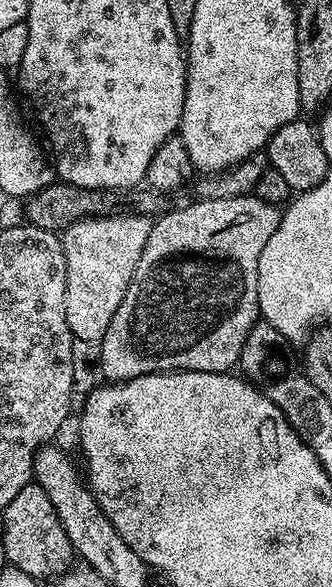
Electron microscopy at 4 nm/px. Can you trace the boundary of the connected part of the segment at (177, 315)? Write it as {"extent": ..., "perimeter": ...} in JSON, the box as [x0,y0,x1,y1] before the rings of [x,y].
{"extent":[98,196,280,382],"perimeter":[[[231,196],[216,200],[196,199],[196,204],[187,204],[184,208],[164,211],[151,225],[149,242],[145,242],[145,250],[141,250],[141,262],[137,262],[137,270],[131,279],[125,298],[121,298],[121,306],[117,306],[117,314],[113,314],[113,322],[109,322],[109,330],[105,330],[98,345],[99,364],[103,367],[103,380],[107,382],[126,382],[133,378],[141,378],[158,372],[225,372],[230,373],[239,363],[241,348],[245,346],[245,338],[249,338],[249,330],[260,319],[257,302],[257,262],[261,258],[261,250],[265,250],[265,242],[273,238],[279,229],[280,209],[274,204],[261,202],[257,197]]]}

